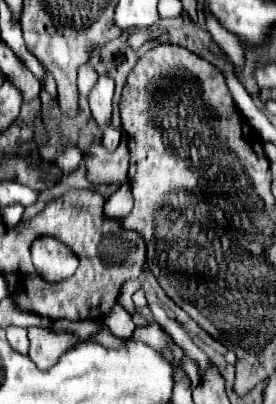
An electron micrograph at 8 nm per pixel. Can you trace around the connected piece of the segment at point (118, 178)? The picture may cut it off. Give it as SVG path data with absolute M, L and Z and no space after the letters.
M121 141L115 152L103 148L101 142L93 142L83 150L87 180L91 186L101 184L125 184L129 170L129 149L127 141Z

